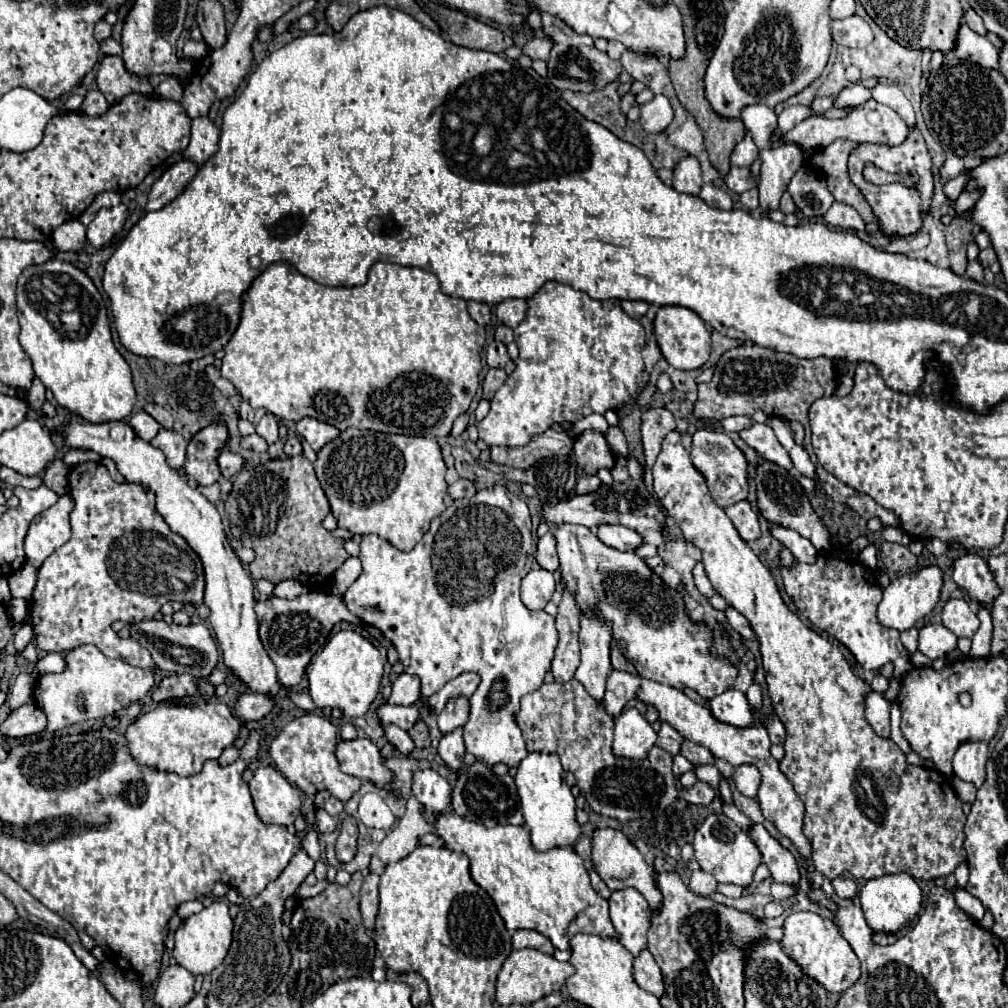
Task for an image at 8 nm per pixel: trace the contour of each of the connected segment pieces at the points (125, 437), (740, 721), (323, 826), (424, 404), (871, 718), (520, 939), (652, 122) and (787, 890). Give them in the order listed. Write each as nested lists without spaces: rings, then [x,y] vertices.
[[[74,416],[72,424],[64,428],[62,434],[66,436],[66,442],[70,448],[92,450],[104,458],[112,458],[118,466],[118,472],[128,482],[144,484],[156,494],[156,508],[164,516],[166,524],[174,532],[178,532],[182,538],[186,538],[186,542],[198,552],[204,564],[204,576],[206,576],[204,602],[210,608],[210,624],[220,642],[224,664],[252,692],[262,692],[270,698],[276,696],[280,690],[280,684],[276,678],[276,666],[272,664],[268,652],[264,650],[258,638],[258,620],[254,612],[254,604],[256,604],[254,582],[250,574],[244,570],[242,562],[232,552],[216,508],[196,488],[192,488],[184,476],[168,468],[164,454],[158,448],[154,448],[150,442],[140,440],[132,432],[128,422],[92,424],[80,416]]]
[[[728,688],[726,692],[714,696],[710,700],[710,710],[716,720],[738,726],[738,728],[746,728],[746,726],[754,724],[752,706],[750,706],[746,694],[736,688]]]
[[[318,810],[316,812],[316,830],[320,832],[320,834],[324,834],[324,832],[334,832],[336,830],[336,822],[332,820],[332,816],[326,812],[326,810]]]
[[[274,262],[270,264],[262,274],[254,278],[250,288],[242,294],[242,312],[240,312],[240,322],[228,344],[224,346],[226,354],[222,358],[222,376],[230,380],[236,390],[242,394],[244,400],[250,402],[252,408],[266,408],[278,420],[290,420],[298,422],[304,416],[316,418],[320,422],[332,424],[338,430],[346,430],[350,426],[360,428],[360,430],[374,430],[374,432],[388,432],[388,434],[410,434],[410,436],[428,436],[428,438],[440,438],[448,436],[452,430],[454,420],[468,410],[478,384],[480,384],[480,350],[484,348],[486,334],[480,324],[476,324],[468,310],[466,302],[462,298],[452,298],[442,294],[440,282],[432,272],[426,272],[422,268],[410,268],[410,266],[400,266],[392,262],[376,262],[370,272],[368,280],[362,286],[346,288],[346,286],[322,286],[314,282],[312,278],[300,274],[294,266],[286,262]]]
[[[872,692],[866,700],[866,720],[878,736],[890,736],[890,706],[878,692]]]
[[[516,930],[514,936],[512,936],[512,944],[514,944],[516,950],[518,948],[538,948],[538,950],[542,950],[546,954],[554,952],[552,942],[546,936],[542,936],[540,932],[536,932],[536,930]]]
[[[658,94],[654,96],[654,100],[650,100],[648,104],[640,106],[642,114],[640,114],[640,126],[650,132],[650,134],[658,134],[664,132],[668,128],[668,124],[672,122],[672,106],[668,102],[666,96]]]
[[[773,882],[771,885],[771,894],[773,897],[776,897],[777,900],[788,899],[797,893],[797,889],[793,886],[786,884],[780,884]]]

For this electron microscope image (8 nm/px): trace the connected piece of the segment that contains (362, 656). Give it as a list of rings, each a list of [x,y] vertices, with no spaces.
[[[340,630],[334,634],[324,650],[316,654],[308,668],[306,676],[310,680],[310,696],[318,708],[338,708],[348,718],[364,716],[372,700],[380,690],[380,680],[384,674],[384,658],[378,648],[352,630]]]

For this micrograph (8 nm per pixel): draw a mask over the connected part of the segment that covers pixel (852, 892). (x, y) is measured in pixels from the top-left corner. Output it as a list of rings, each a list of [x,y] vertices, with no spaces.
[[[844,876],[834,878],[834,880],[832,880],[832,886],[834,886],[834,890],[836,890],[836,894],[838,894],[840,898],[854,898],[854,896],[858,894],[856,882],[850,880],[850,878],[844,878]]]

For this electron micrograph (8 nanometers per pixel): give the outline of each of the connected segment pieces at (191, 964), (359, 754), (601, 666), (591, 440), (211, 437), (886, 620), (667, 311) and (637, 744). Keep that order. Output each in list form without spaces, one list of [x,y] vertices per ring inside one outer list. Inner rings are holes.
[[[214,900],[208,908],[204,908],[198,914],[192,914],[190,918],[182,920],[174,934],[174,958],[180,966],[184,966],[194,976],[198,974],[210,974],[218,964],[222,964],[230,942],[232,942],[232,918],[228,914],[228,904],[224,900]]]
[[[368,738],[340,740],[336,744],[336,758],[344,774],[372,780],[376,784],[388,784],[394,778],[394,774],[384,766],[378,746]]]
[[[586,616],[580,618],[580,666],[574,678],[600,704],[604,700],[606,678],[612,670],[610,642],[612,634],[608,632],[606,624]]]
[[[584,430],[578,434],[574,438],[570,458],[576,460],[578,466],[588,474],[596,474],[600,468],[612,470],[616,464],[616,456],[606,440],[606,434],[598,430]]]
[[[222,418],[214,424],[198,430],[186,446],[186,474],[200,486],[208,486],[220,480],[218,456],[228,442],[228,428]]]
[[[926,566],[926,568],[918,568],[916,572],[902,574],[894,582],[890,582],[890,586],[884,590],[882,602],[878,604],[880,624],[884,624],[888,628],[896,628],[900,632],[916,626],[916,622],[922,620],[924,616],[928,616],[934,610],[934,606],[938,604],[940,590],[942,590],[942,576],[944,574],[938,566]]]
[[[662,306],[654,318],[654,334],[662,356],[670,366],[678,370],[698,370],[706,364],[710,356],[710,330],[706,322],[690,308],[684,306]]]
[[[628,708],[618,716],[618,720],[614,720],[614,724],[616,730],[612,752],[622,758],[646,758],[656,742],[656,732],[642,718],[642,714],[636,708]]]

